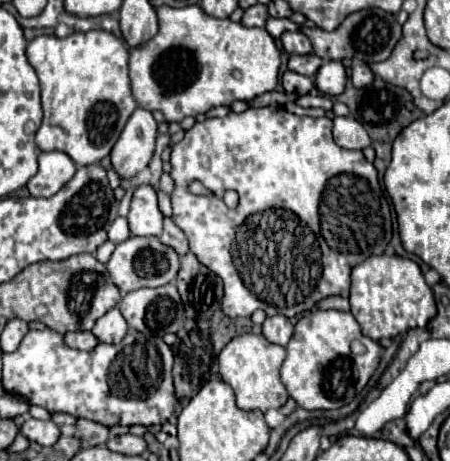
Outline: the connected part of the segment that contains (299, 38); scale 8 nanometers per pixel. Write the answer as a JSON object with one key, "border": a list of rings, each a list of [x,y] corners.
{"border":[[[282,32],[280,36],[282,40],[282,48],[288,52],[288,54],[310,54],[312,52],[312,44],[308,40],[306,34],[302,32]]]}

